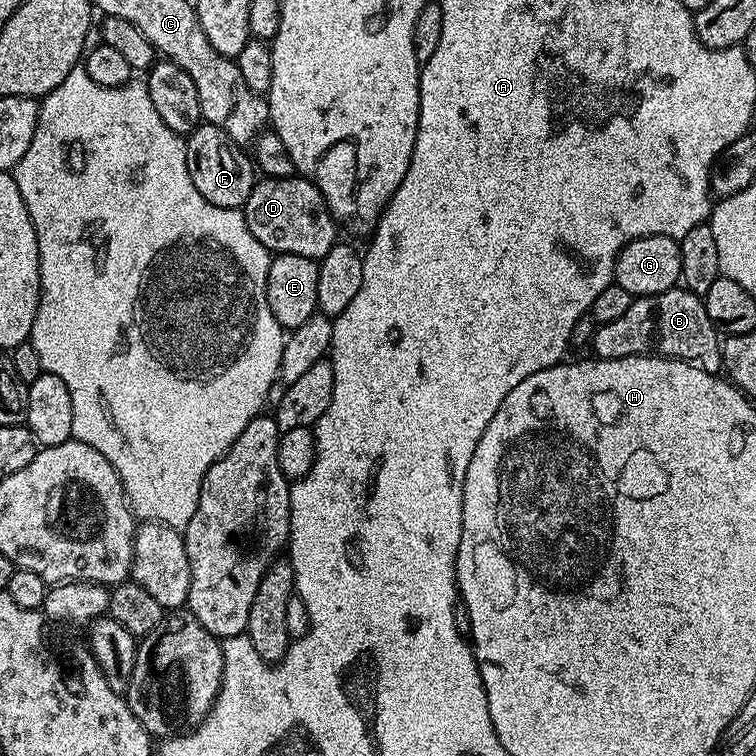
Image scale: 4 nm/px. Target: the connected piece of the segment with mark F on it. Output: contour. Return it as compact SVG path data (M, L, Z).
M201 123L186 137L186 170L190 170L190 179L198 194L214 206L243 209L250 190L256 185L258 173L249 153L241 145L235 144L218 126Z

